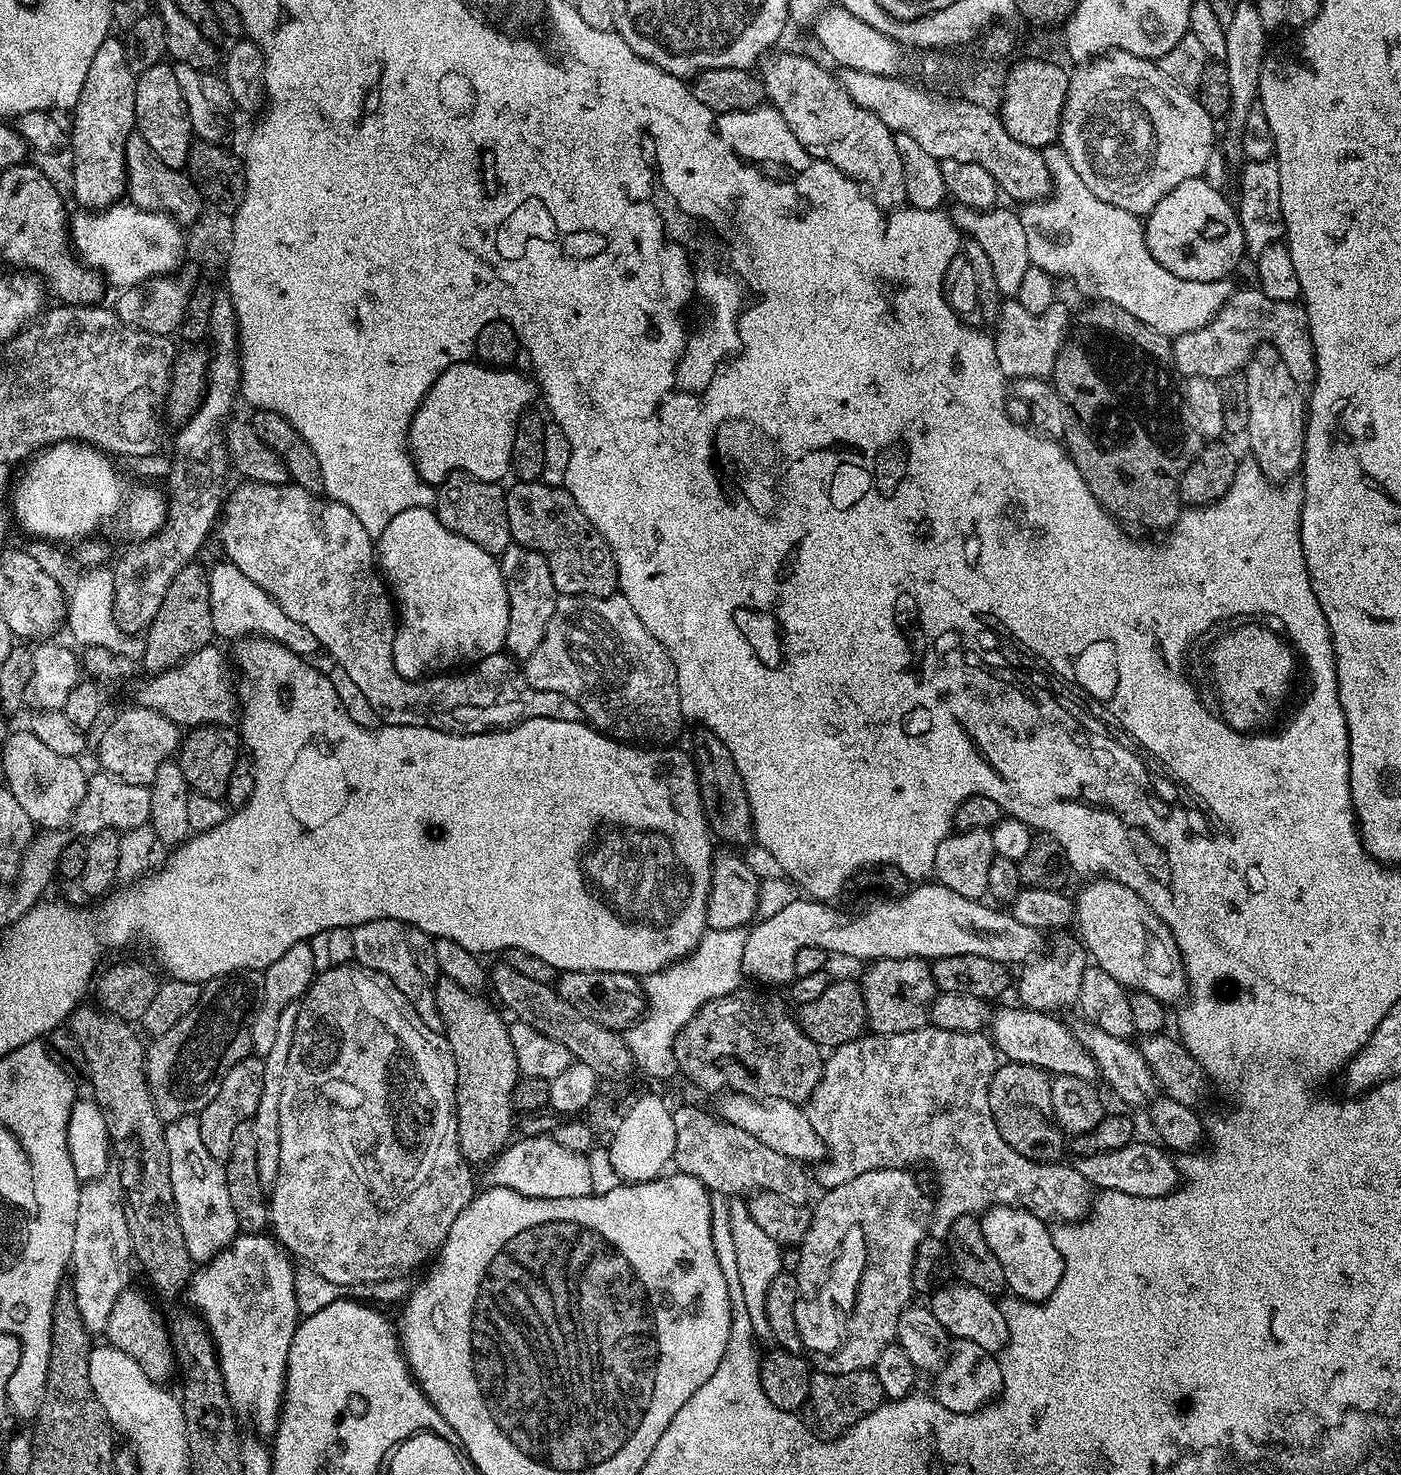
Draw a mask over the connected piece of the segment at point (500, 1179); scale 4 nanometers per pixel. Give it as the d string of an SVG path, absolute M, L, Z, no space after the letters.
M526 1136L509 1143L485 1169L484 1184L514 1190L526 1197L576 1198L593 1193L592 1168L583 1153L572 1152L551 1136Z

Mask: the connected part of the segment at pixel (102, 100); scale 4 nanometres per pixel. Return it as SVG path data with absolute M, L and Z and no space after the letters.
M109 34L98 46L98 54L90 62L90 70L86 70L86 78L80 82L80 97L74 105L76 112L70 124L70 149L73 154L73 182L70 191L88 210L103 210L117 203L125 195L128 186L126 148L127 140L134 132L136 115L134 114L134 90L137 73L126 62L124 41L119 35Z

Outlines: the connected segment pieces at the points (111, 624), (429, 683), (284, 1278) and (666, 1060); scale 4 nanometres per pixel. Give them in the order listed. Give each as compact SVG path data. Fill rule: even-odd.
M33 539L26 546L34 562L38 563L50 578L60 584L66 600L66 626L70 628L73 638L81 647L100 645L117 654L124 654L128 648L128 636L118 627L113 616L114 578L106 566L92 566L81 570L81 567L53 541ZM84 571L84 572L80 572Z
M240 482L236 489L231 489L230 495L222 505L222 515L218 520L218 533L220 532L220 544L224 547L223 554L226 560L242 570L246 577L256 582L272 596L274 602L286 612L287 617L300 620L302 626L306 626L320 643L324 652L328 651L333 656L335 663L340 665L350 674L351 681L355 683L366 694L367 701L379 714L384 724L397 724L398 726L426 726L439 732L461 732L462 730L475 730L475 732L490 732L501 728L510 728L513 724L520 724L526 718L526 712L520 708L512 708L519 702L520 696L529 695L533 691L530 682L525 678L521 665L513 657L504 652L496 652L492 656L487 656L485 660L478 660L467 670L459 674L433 674L423 680L403 680L394 666L394 638L396 637L396 626L398 623L397 613L394 611L394 601L378 571L378 561L376 559L376 549L374 538L366 534L366 526L358 522L358 514L346 506L342 506L333 499L324 499L319 495L308 492L302 486L293 484L254 484L251 482Z
M240 1234L232 1245L223 1248L211 1262L197 1267L186 1289L186 1297L193 1304L201 1320L208 1325L212 1341L216 1343L216 1355L220 1358L220 1369L228 1400L237 1413L252 1412L252 1420L261 1437L275 1433L276 1423L284 1402L284 1390L288 1374L290 1342L301 1319L298 1302L295 1300L295 1278L297 1269L292 1268L289 1253L271 1235Z
M744 928L705 931L690 955L677 960L669 968L643 977L646 1011L626 1032L628 1052L637 1069L641 1068L656 1080L664 1080L677 1073L676 1035L690 1022L690 1018L694 1018L694 1014L698 1014L702 1006L706 1006L706 1002L724 996L724 940L740 942L745 935Z

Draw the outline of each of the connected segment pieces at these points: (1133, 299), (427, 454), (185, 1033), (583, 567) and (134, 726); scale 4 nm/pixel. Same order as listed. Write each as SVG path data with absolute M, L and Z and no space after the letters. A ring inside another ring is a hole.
M1049 146L1043 149L1044 161L1052 175L1052 194L1043 202L1028 202L1023 205L1024 209L1019 209L1018 215L1022 222L1022 231L1026 234L1026 250L1030 254L1030 265L1034 268L1041 268L1052 275L1053 278L1061 278L1060 276L1069 276L1076 283L1076 288L1087 299L1092 302L1103 302L1113 304L1122 310L1126 310L1126 314L1130 314L1134 318L1138 318L1142 322L1146 322L1146 326L1150 326L1154 330L1158 330L1164 336L1175 338L1198 330L1202 326L1206 326L1218 314L1218 310L1222 310L1225 302L1232 297L1234 284L1231 279L1215 280L1214 282L1198 282L1197 280L1187 280L1186 278L1178 278L1178 274L1170 274L1170 270L1166 270L1166 266L1162 266L1158 262L1158 258L1154 258L1154 254L1150 254L1150 246L1146 244L1146 234L1141 217L1130 214L1130 210L1122 210L1122 206L1110 206L1110 202L1102 202L1102 198L1098 198L1098 194L1093 194L1086 187L1086 182L1082 182L1082 178L1078 178L1078 173L1074 170L1074 166L1070 163L1070 158L1066 158L1066 154L1059 146Z
M465 362L455 364L438 377L437 380L428 387L428 392L424 395L424 401L418 406L418 410L412 415L412 421L408 427L408 451L412 453L412 461L418 470L418 474L426 483L438 486L445 480L451 472L468 472L474 478L479 480L491 480L493 482L503 481L504 475L509 475L512 466L512 451L514 450L514 434L521 416L529 411L528 403L532 400L532 395L537 395L538 388L531 379L528 380L520 372L512 372L516 370L501 370L491 366L485 366L479 362Z
M244 974L219 976L203 985L200 1000L191 1016L184 1016L166 1034L155 1037L144 1053L144 1073L148 1089L161 1120L195 1116L210 1102L222 1086L222 1078L240 1060L252 1052L252 1023L258 1007L258 984Z
M516 482L513 483L513 488L510 487L505 491L506 498L506 514L510 522L510 534L512 535L512 543L520 544L523 548L534 550L538 554L542 554L548 559L550 572L554 578L554 586L560 596L611 596L617 591L618 581L616 579L616 559L610 550L610 546L602 538L602 534L598 534L598 530L592 525L592 521L586 518L586 514L574 502L574 498L568 493L567 487L561 486L555 488L543 482Z
M131 706L120 712L108 724L108 729L100 736L100 764L103 771L122 778L122 782L151 785L158 766L169 763L179 753L182 732L177 724L162 718L149 708Z

